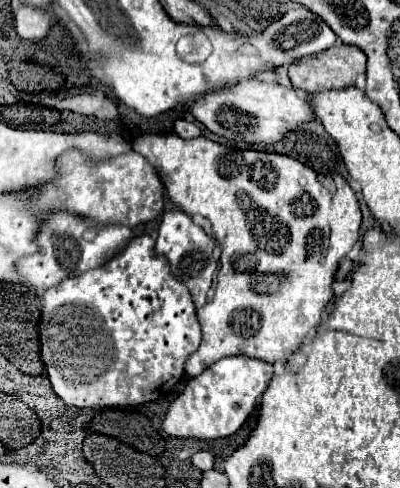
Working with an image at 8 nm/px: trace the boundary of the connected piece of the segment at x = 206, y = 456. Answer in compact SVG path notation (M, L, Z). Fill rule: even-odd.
M198 451L198 453L192 457L192 463L194 463L194 467L198 467L198 469L202 469L202 471L208 471L208 469L214 467L216 457L214 457L214 453L210 453L210 451Z

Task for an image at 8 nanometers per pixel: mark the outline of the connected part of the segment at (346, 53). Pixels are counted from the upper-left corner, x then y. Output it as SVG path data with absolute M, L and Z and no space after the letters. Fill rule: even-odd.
M336 43L334 47L326 49L324 53L318 53L314 57L296 61L290 65L288 69L288 77L292 81L292 85L300 91L304 91L306 95L314 95L318 91L330 91L330 89L348 89L356 85L356 79L360 73L366 71L366 55L352 45L344 45L344 43Z

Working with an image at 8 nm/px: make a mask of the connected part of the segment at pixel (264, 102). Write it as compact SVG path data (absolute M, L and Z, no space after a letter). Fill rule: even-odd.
M242 81L236 87L206 93L196 103L190 103L188 109L192 115L212 133L224 135L234 141L246 143L278 143L286 137L286 129L298 129L314 121L314 107L306 97L294 89L284 89L278 83L264 81Z

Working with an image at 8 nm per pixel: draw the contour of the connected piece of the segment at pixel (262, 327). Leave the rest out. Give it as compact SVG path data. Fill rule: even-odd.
M176 133L142 135L132 143L158 171L170 201L188 215L204 215L212 223L222 249L214 299L198 311L202 343L186 359L186 375L196 377L220 357L248 355L268 363L286 361L318 327L320 315L334 299L332 283L342 257L358 241L362 211L352 187L340 177L332 193L318 175L292 157L264 151L234 151L206 137L182 139Z

